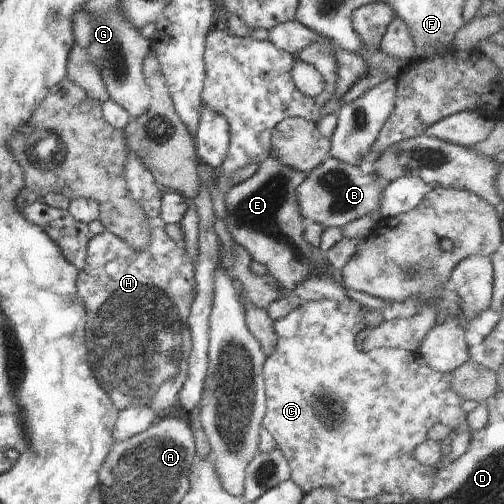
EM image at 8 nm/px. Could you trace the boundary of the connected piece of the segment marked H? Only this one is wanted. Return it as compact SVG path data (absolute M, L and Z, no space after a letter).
M128 153L125 177L129 195L142 205L149 218L149 247L145 251L136 251L108 231L95 235L88 241L85 265L82 270L77 271L77 291L88 313L87 359L101 387L109 394L119 411L148 405L158 412L156 408L170 408L174 400L179 400L179 389L187 379L185 362L189 360L191 351L191 332L187 320L196 294L195 266L185 248L180 247L166 234L166 223L160 218L164 190L134 153Z

